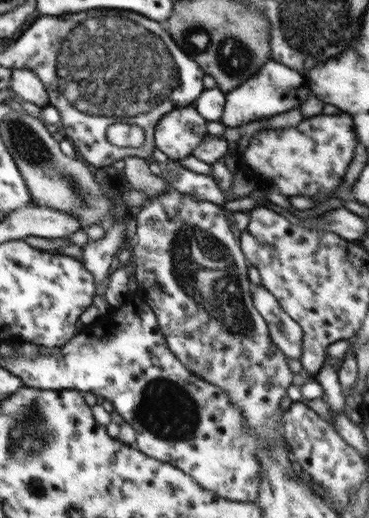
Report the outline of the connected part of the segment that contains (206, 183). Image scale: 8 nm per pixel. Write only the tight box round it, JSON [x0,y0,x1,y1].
[162,160,227,206]

